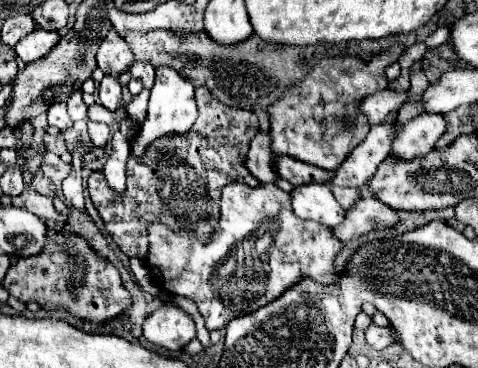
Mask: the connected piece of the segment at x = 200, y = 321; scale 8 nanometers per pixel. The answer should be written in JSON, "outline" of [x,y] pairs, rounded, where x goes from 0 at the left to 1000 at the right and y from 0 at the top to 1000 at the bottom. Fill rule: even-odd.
{"outline":[[[410,842],[410,859],[402,859],[406,875],[410,875],[410,918],[423,929],[423,940],[439,940],[439,908],[435,908],[435,891],[427,886],[427,864],[423,853]]]}

